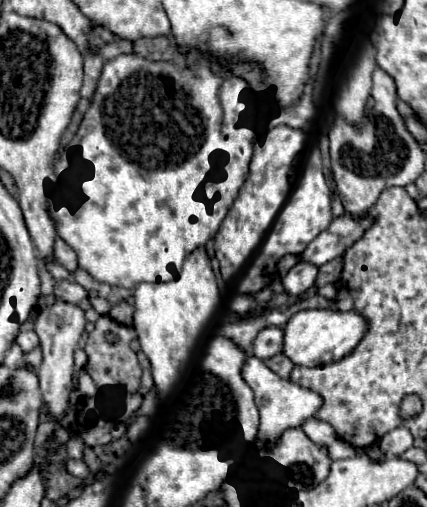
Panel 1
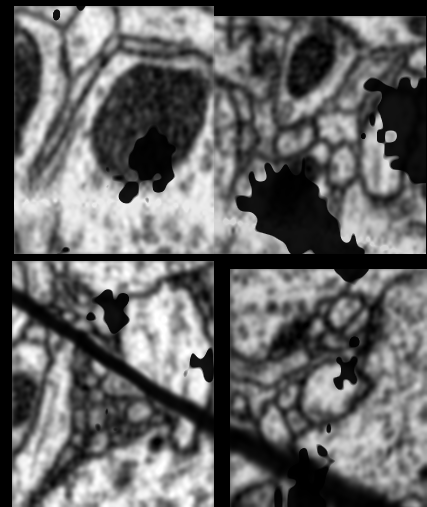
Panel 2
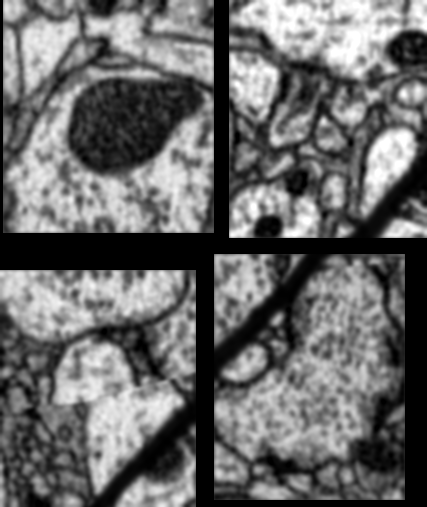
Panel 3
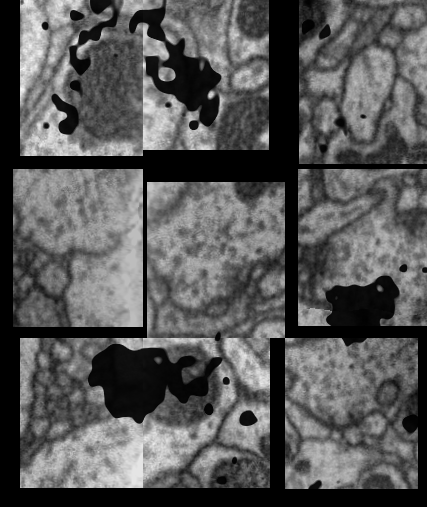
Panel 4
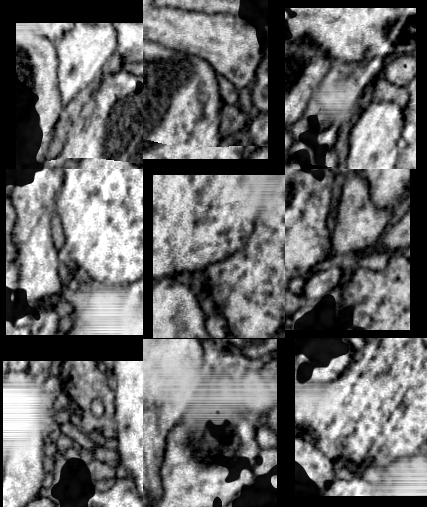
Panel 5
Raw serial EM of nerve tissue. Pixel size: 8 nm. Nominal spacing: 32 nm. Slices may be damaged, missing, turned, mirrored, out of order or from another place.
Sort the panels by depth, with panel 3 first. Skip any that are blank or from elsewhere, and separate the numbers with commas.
3, 5, 2, 4, 1

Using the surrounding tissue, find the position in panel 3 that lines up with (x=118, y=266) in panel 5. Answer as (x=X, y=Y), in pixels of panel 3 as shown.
(x=50, y=325)

